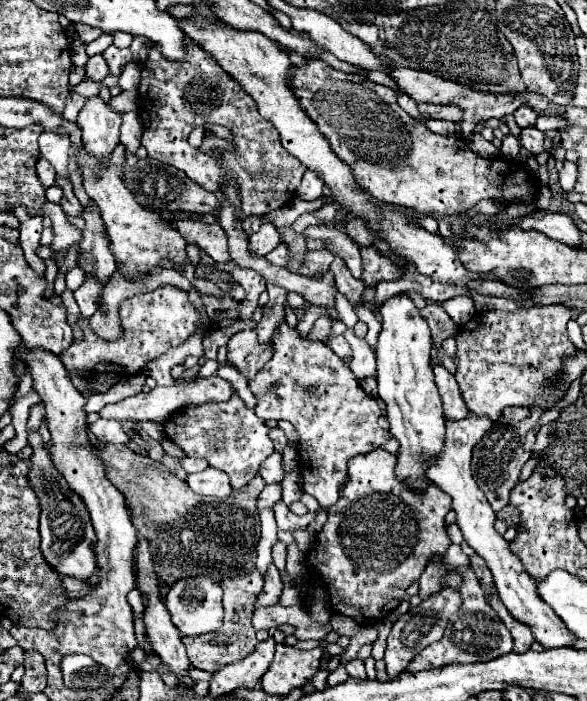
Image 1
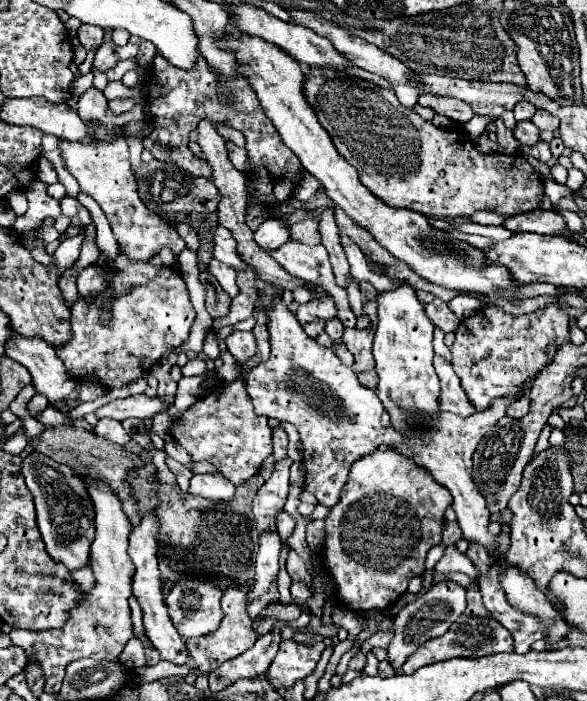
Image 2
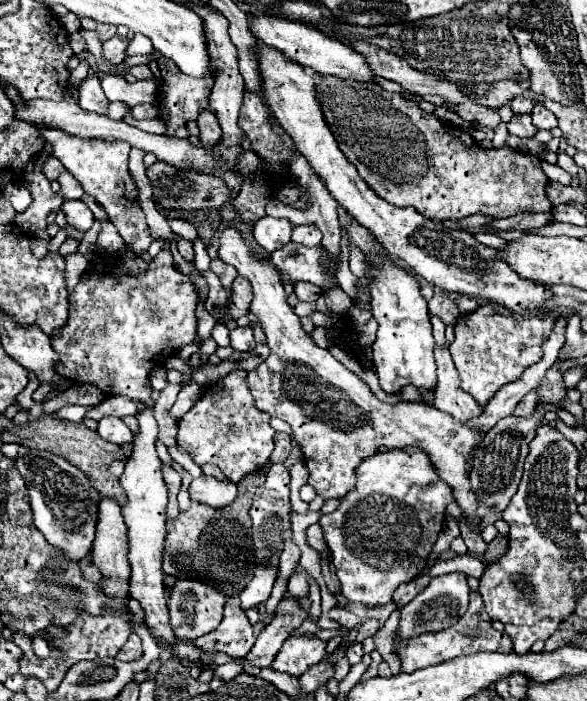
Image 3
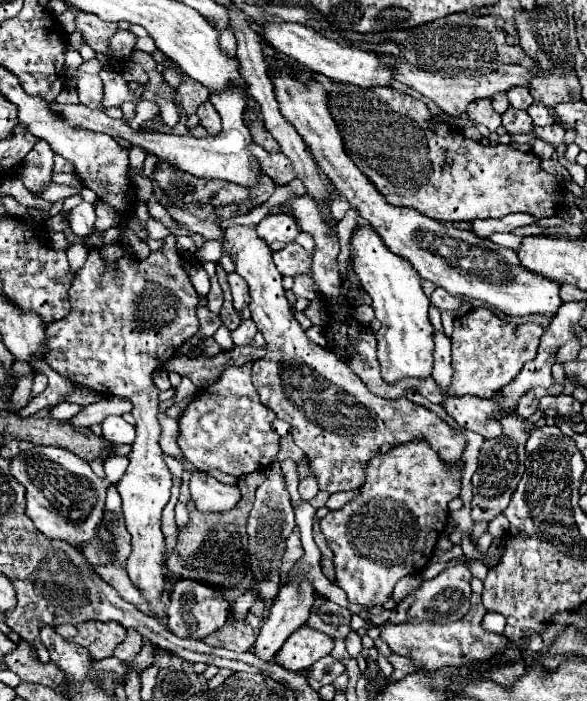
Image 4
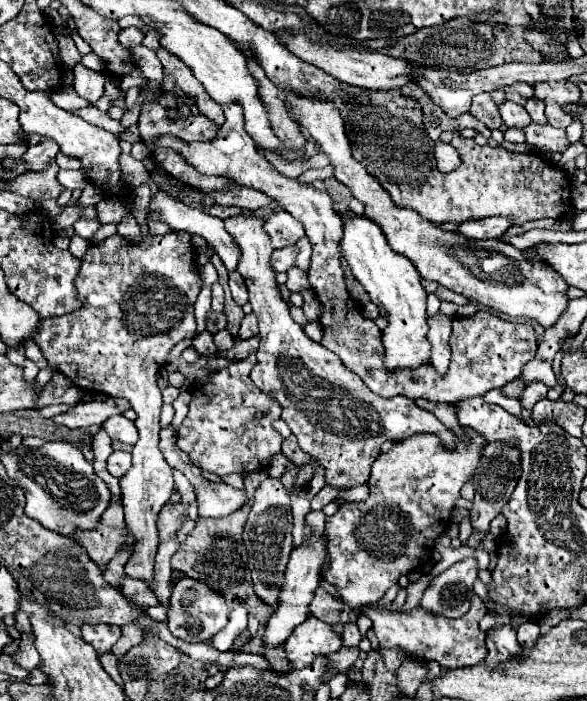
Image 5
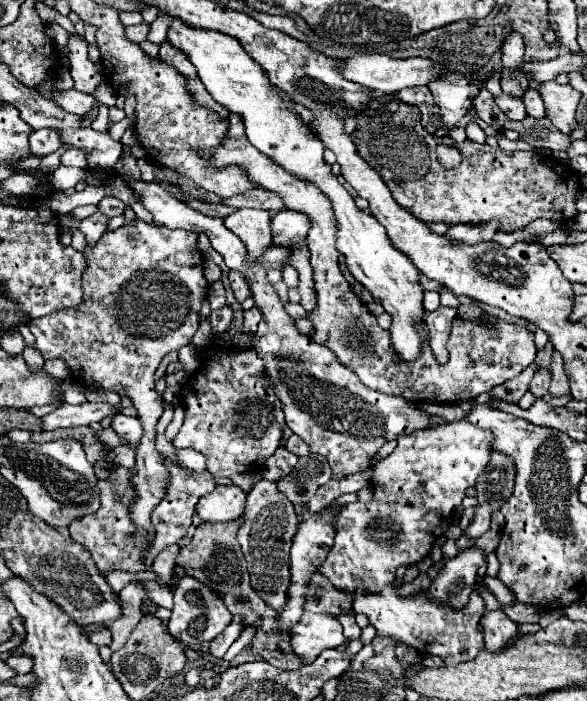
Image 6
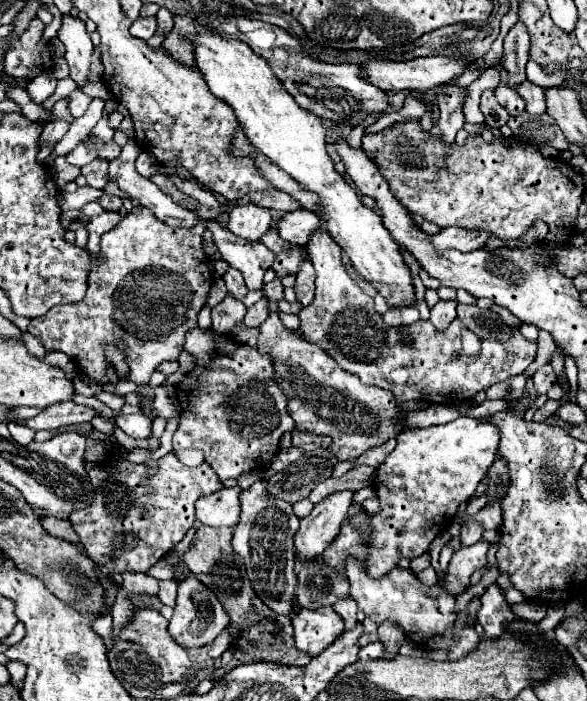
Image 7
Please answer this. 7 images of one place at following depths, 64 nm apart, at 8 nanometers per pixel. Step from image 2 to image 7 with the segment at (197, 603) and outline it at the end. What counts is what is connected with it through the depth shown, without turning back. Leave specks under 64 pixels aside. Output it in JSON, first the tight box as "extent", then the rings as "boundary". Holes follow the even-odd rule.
{"extent":[168,576,230,648],"boundary":[[[188,576],[178,584],[178,598],[176,598],[172,620],[168,624],[168,632],[180,646],[184,648],[208,646],[228,624],[230,624],[228,612],[224,610],[220,600],[214,596],[214,592],[208,590],[200,580],[196,580],[194,576]]]}

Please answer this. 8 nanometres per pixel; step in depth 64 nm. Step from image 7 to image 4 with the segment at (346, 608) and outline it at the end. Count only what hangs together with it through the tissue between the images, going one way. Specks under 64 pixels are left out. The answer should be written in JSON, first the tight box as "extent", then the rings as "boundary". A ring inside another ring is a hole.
{"extent":[346,632,362,658],"boundary":[[[350,632],[350,636],[346,638],[346,648],[348,648],[350,658],[356,658],[362,652],[362,642],[360,642],[360,636],[356,632]]]}

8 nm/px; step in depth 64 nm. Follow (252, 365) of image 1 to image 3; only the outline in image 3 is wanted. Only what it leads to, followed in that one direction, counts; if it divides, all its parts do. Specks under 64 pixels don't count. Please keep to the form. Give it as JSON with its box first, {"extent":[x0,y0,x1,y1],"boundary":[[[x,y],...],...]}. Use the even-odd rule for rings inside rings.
{"extent":[230,328,254,352],"boundary":[[[234,328],[230,332],[230,346],[234,352],[250,352],[254,348],[252,328]]]}

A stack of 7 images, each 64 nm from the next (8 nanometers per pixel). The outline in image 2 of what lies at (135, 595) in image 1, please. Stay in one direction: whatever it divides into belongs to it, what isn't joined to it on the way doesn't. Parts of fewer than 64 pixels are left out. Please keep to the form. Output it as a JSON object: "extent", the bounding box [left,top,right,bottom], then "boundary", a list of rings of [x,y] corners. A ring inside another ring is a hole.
{"extent":[128,595,146,636],"boundary":[[[131,595],[128,599],[128,604],[131,610],[131,619],[134,628],[134,634],[136,636],[146,635],[144,626],[143,626],[143,612],[140,608],[137,599]]]}

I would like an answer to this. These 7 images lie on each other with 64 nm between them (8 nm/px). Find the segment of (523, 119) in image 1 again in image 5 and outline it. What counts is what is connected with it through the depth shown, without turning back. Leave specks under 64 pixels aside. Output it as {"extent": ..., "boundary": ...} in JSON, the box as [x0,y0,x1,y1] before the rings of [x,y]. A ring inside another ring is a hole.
{"extent":[504,82,534,106],"boundary":[[[522,82],[504,88],[504,92],[506,92],[506,100],[512,100],[512,102],[522,104],[522,106],[526,104],[526,100],[530,100],[534,96],[534,88],[528,84],[522,84]]]}

